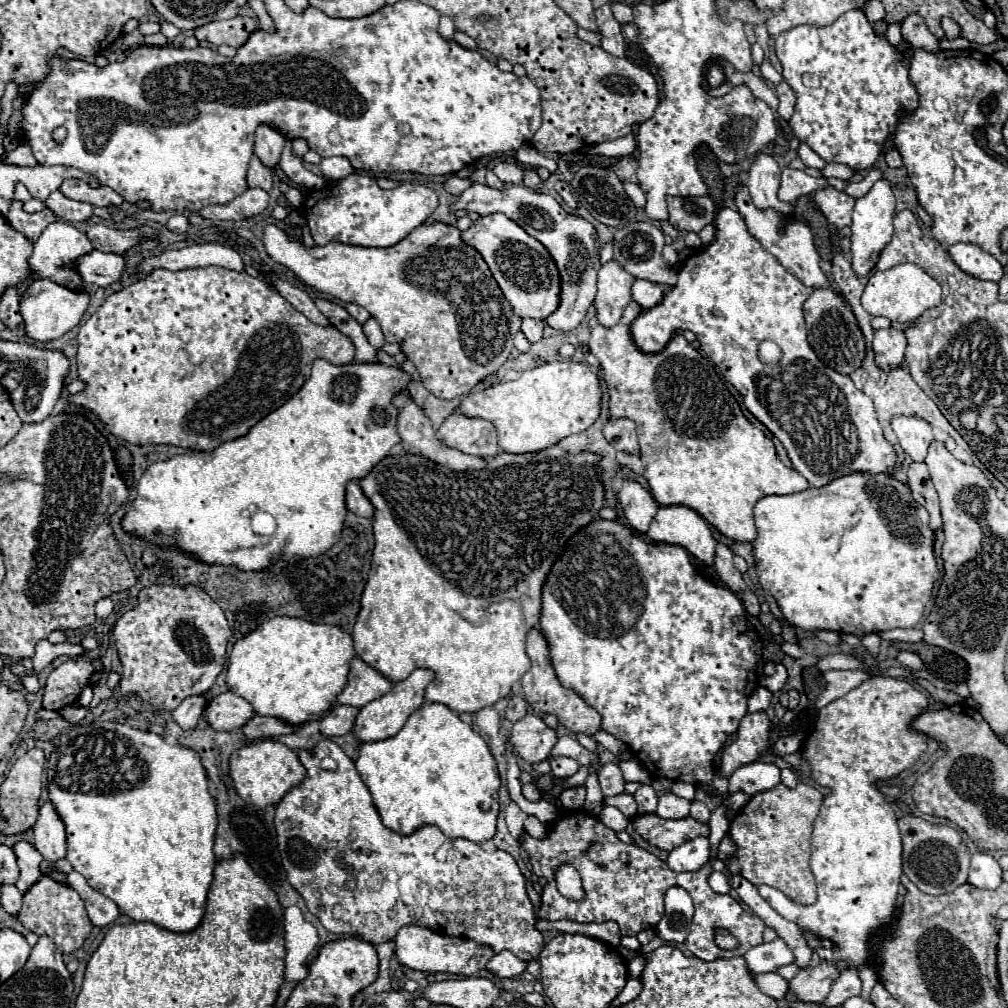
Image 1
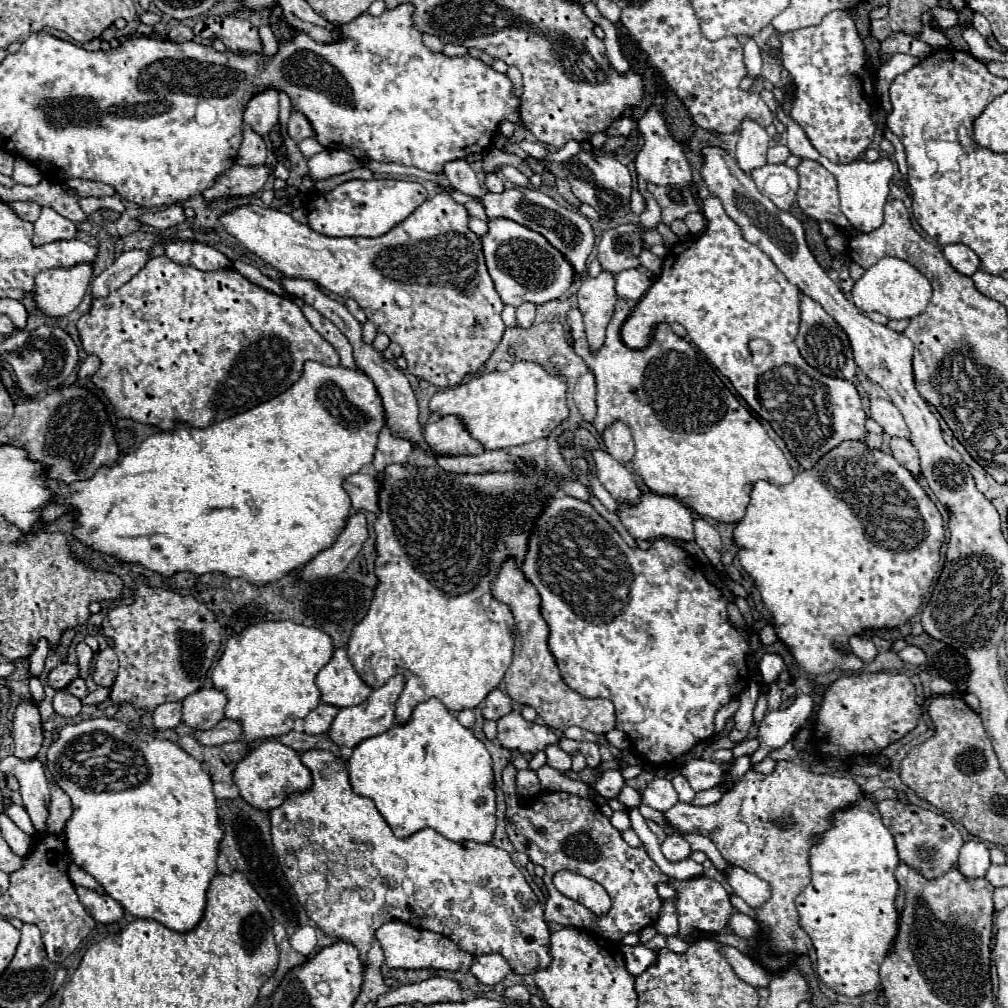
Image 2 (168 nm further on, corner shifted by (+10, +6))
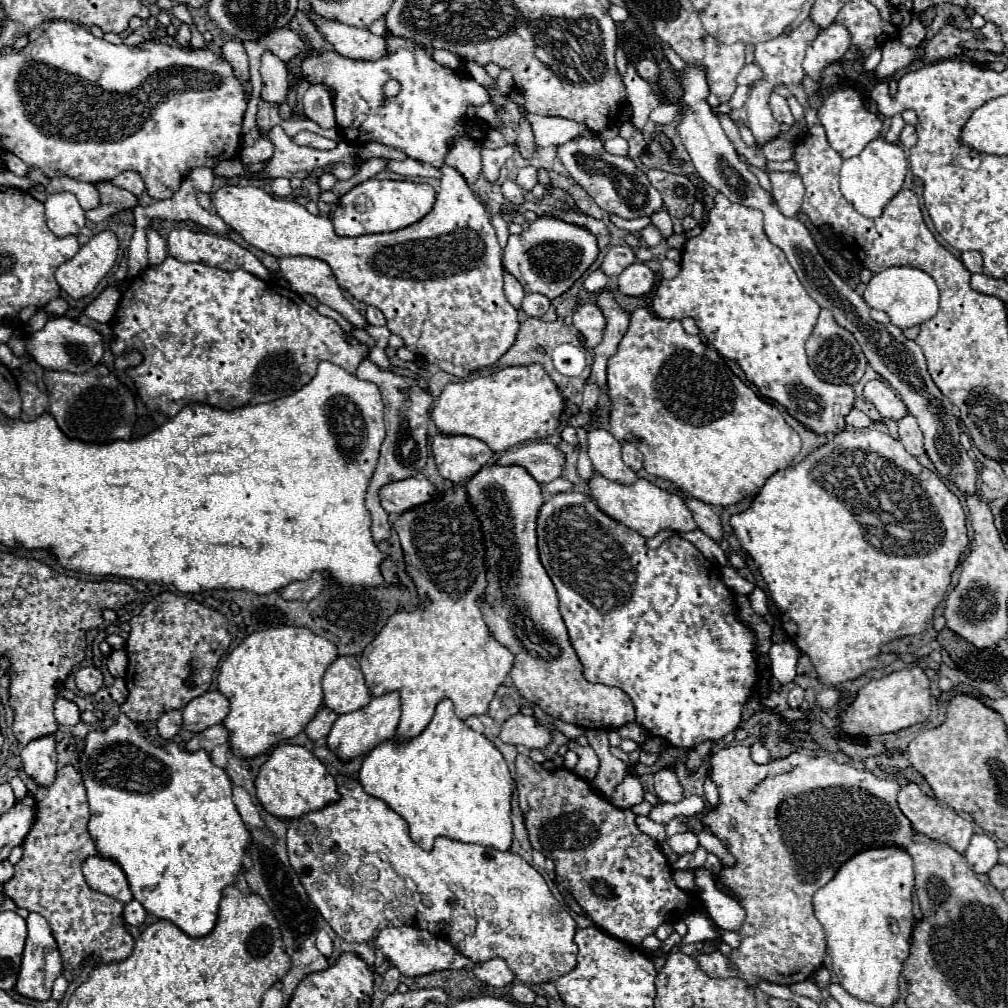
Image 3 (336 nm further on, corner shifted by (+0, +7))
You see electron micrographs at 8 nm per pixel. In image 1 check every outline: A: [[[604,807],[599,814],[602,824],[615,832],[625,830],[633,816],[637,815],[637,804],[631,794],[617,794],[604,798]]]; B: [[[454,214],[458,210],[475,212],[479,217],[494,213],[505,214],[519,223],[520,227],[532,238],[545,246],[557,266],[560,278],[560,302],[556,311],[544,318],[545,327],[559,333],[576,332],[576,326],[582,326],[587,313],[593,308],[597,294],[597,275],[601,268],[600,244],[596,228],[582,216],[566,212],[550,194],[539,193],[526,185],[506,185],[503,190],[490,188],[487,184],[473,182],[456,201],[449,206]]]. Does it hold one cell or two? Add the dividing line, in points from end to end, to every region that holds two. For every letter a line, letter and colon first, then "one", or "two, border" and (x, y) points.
A: two, border (604, 806), (617, 807), (630, 819)
B: one

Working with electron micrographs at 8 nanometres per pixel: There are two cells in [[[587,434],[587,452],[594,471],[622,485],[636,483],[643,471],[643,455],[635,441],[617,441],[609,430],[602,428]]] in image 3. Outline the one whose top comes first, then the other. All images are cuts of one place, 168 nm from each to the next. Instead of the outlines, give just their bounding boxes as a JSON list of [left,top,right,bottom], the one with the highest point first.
[[587,428,641,485],[621,440,643,473]]

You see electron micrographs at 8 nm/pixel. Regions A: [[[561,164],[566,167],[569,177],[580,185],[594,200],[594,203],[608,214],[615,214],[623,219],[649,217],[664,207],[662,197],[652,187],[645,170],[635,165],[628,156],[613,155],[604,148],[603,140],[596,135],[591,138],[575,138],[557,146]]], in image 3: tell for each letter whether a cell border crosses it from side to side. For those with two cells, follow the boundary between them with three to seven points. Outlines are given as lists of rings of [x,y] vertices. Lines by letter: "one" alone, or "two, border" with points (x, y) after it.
A: one

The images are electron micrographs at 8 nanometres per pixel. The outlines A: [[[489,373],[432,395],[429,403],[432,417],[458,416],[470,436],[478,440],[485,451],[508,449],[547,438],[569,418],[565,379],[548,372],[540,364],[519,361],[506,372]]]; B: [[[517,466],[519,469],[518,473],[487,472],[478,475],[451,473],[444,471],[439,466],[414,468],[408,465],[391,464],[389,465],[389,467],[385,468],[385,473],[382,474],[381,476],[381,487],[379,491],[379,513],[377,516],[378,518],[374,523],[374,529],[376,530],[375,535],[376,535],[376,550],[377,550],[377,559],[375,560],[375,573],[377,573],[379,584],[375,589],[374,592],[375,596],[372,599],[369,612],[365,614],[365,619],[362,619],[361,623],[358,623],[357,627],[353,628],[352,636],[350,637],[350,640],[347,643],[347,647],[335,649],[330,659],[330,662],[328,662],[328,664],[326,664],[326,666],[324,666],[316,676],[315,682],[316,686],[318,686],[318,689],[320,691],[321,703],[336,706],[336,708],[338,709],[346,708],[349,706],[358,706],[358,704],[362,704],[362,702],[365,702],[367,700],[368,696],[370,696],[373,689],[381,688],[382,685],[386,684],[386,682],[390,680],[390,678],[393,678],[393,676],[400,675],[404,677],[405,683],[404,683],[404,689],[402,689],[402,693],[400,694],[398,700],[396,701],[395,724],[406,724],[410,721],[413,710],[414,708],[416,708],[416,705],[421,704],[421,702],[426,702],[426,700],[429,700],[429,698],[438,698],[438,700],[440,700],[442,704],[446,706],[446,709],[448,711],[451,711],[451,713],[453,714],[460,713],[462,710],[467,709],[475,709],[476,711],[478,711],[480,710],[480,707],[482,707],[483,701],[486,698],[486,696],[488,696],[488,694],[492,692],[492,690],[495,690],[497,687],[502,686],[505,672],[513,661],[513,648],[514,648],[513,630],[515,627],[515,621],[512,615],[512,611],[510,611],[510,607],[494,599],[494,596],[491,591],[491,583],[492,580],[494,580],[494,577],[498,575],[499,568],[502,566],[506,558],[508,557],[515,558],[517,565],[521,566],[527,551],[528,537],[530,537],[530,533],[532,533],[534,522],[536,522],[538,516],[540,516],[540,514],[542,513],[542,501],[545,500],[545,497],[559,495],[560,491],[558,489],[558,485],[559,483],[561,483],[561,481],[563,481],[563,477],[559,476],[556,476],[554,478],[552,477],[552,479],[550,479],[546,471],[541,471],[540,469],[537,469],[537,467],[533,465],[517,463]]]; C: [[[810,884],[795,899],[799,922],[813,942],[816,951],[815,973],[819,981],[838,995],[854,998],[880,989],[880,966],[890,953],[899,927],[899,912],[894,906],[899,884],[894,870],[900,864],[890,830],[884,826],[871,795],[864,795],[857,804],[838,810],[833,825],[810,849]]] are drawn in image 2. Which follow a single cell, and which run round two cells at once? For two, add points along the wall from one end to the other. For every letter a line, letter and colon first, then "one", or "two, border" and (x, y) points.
A: one
B: two, border (346, 648), (348, 659), (357, 675), (373, 688)
C: one

